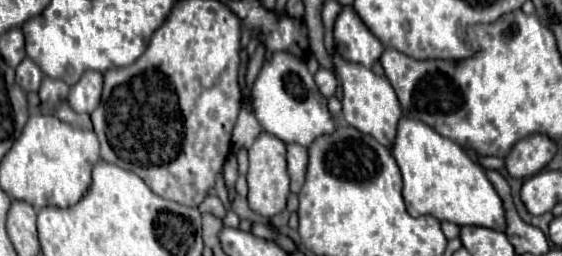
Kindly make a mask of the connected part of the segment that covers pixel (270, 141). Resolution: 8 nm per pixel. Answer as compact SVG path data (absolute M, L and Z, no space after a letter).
M270 133L258 135L254 145L248 149L250 169L248 169L248 203L250 209L262 217L274 217L286 209L286 199L290 193L290 179L286 171L286 143Z

